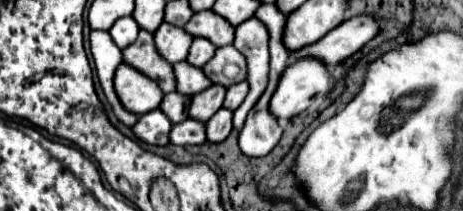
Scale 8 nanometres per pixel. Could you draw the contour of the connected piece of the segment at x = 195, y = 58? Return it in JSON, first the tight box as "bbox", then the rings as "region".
{"bbox":[187,39,215,69],"region":[[[193,39],[193,45],[187,55],[187,63],[201,69],[213,57],[213,53],[215,53],[215,45],[211,45],[209,41],[203,41],[203,39]]]}

